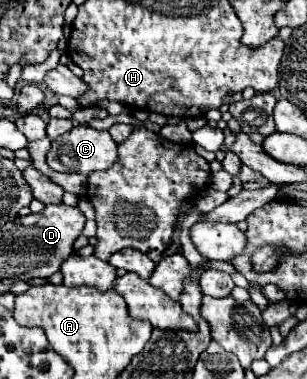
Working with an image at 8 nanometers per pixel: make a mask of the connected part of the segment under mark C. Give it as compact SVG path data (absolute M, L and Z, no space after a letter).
M76 125L72 131L52 141L46 163L54 171L76 171L90 175L92 171L108 169L116 159L118 143L108 131Z

